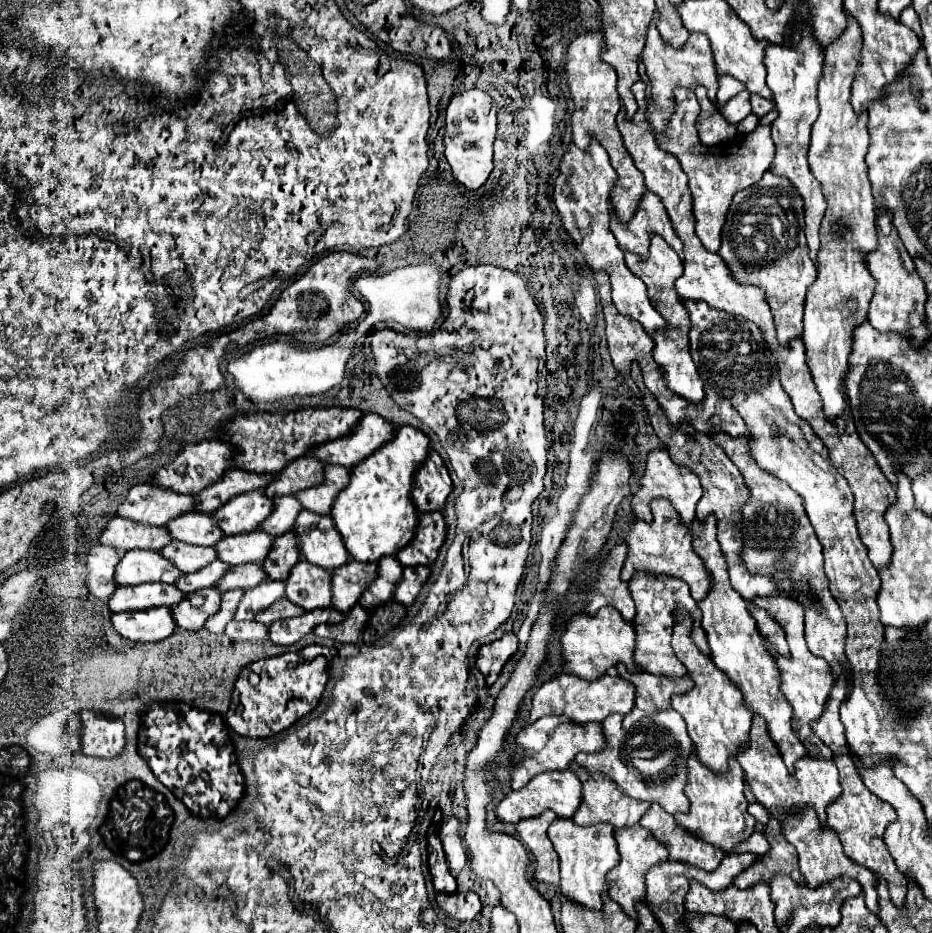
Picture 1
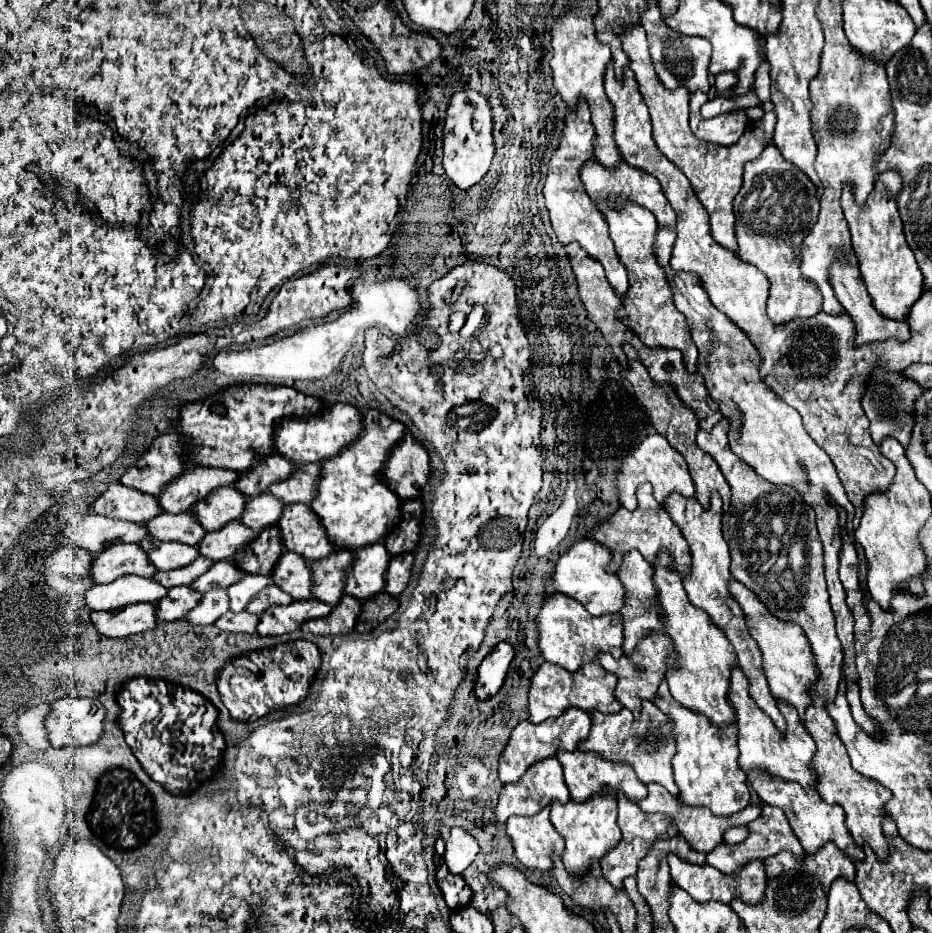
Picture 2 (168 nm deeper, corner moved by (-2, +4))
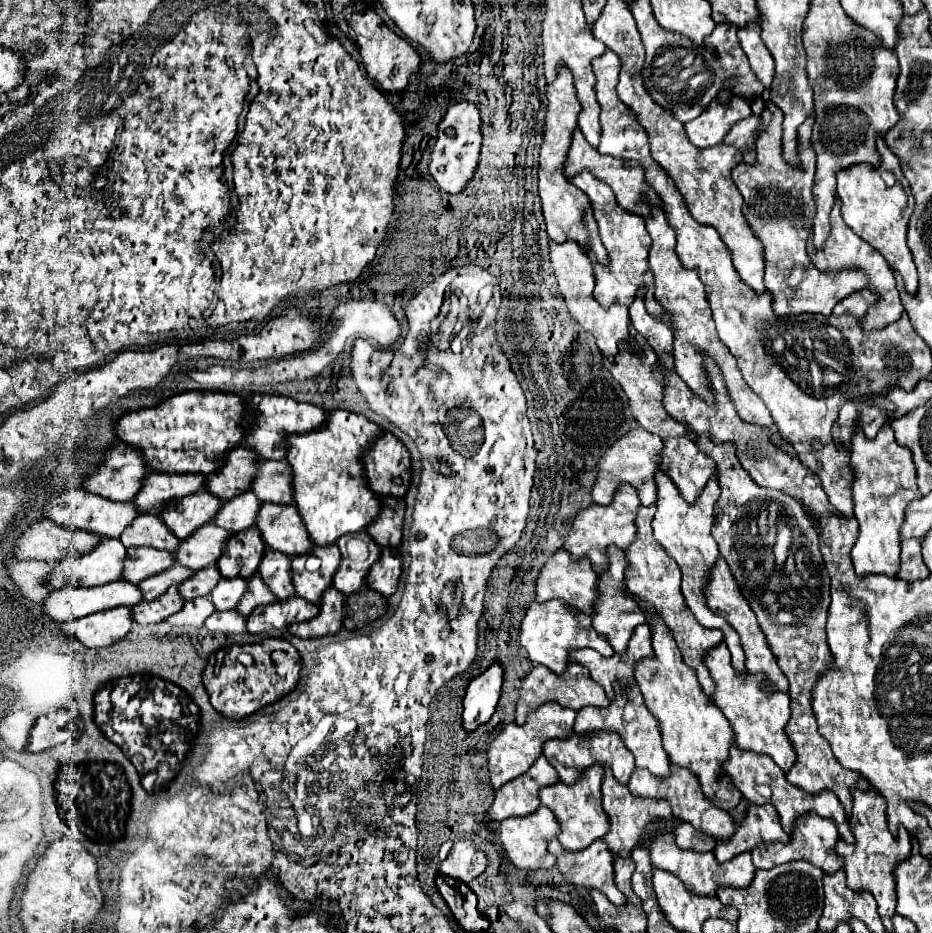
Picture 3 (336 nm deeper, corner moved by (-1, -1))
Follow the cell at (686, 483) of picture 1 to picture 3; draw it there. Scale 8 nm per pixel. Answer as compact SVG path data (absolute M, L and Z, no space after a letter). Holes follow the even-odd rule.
M630 430L626 436L622 436L600 458L598 480L596 480L596 486L592 490L594 502L602 504L602 506L608 506L608 504L612 504L614 494L618 492L620 484L632 484L632 486L636 486L636 490L640 494L642 506L652 506L656 502L656 498L658 498L654 474L662 472L662 464L660 464L662 448L664 448L664 442L656 434L650 434L646 430Z

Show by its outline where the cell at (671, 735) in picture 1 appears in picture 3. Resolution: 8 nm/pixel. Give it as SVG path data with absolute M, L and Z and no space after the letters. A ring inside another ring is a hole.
M632 690L632 694L628 694L628 698L614 698L608 708L590 708L590 706L582 708L576 716L574 732L578 736L588 736L588 734L596 734L596 732L616 732L622 738L622 742L626 744L626 748L634 754L636 768L644 768L662 780L670 776L670 762L668 762L668 754L660 742L660 730L656 726L656 718L652 718L652 714L648 714L648 708L644 706L640 690Z

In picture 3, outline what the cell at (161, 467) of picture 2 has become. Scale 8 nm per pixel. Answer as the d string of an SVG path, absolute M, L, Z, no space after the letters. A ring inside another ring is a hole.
M120 442L110 450L104 466L100 466L100 470L92 474L82 486L110 500L130 502L136 498L144 478L150 472L144 462L146 458L140 450Z

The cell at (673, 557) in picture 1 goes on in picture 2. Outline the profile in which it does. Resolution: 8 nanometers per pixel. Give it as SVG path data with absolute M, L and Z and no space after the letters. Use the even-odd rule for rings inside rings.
M643 483L637 489L637 509L635 511L627 511L625 507L619 507L611 519L607 519L605 523L597 525L595 529L591 529L589 537L599 541L601 545L605 545L611 551L611 561L607 565L609 573L615 573L621 567L621 559L627 551L637 549L649 563L653 563L657 559L657 551L661 547L669 549L673 559L675 559L675 569L679 575L683 575L689 569L689 545L685 541L685 537L681 537L681 531L677 529L677 525L671 521L671 517L665 513L665 509L655 501L655 497L651 495L651 485Z

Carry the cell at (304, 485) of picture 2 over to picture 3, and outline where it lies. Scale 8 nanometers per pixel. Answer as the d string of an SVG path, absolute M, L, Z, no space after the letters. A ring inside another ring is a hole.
M260 460L260 478L252 482L252 492L262 502L292 504L294 484L288 460Z

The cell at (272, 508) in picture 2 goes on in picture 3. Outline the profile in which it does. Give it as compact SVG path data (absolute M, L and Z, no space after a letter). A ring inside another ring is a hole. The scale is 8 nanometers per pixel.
M240 494L232 500L226 500L220 514L214 518L218 526L224 526L226 530L246 530L256 524L256 516L260 512L262 502L256 498L256 494Z

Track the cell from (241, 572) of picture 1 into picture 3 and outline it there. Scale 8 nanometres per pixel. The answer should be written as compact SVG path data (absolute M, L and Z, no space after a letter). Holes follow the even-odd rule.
M208 566L204 570L198 570L192 578L188 578L188 582L182 582L178 588L184 600L192 600L198 596L208 596L220 580L220 570L216 570L216 566Z

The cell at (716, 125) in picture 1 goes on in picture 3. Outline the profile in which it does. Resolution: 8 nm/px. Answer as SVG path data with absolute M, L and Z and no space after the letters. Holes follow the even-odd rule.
M734 96L730 104L720 104L718 100L712 100L708 104L708 110L704 110L698 118L686 122L684 128L694 146L710 148L722 144L730 128L750 114L750 104L740 96Z

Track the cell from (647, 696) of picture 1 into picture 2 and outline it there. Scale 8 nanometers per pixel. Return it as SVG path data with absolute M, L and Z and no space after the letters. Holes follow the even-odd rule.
M649 633L649 637L645 637L645 641L641 641L641 645L637 647L637 653L633 653L633 657L623 655L619 661L615 661L609 653L599 653L597 659L605 671L617 675L619 681L615 687L615 697L621 701L623 707L627 707L635 715L641 709L641 701L643 699L651 701L653 695L657 693L659 681L667 673L667 655L671 651L673 651L671 639L665 637L665 633Z

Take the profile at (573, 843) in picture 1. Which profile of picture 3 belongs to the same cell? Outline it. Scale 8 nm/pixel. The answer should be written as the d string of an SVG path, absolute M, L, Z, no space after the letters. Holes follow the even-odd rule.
M590 766L588 772L584 772L584 776L580 776L580 780L576 780L574 786L566 786L560 782L556 786L550 786L550 788L546 786L544 790L540 790L540 802L554 812L562 828L558 840L562 848L568 852L584 850L596 838L604 838L610 832L608 814L602 808L602 778L604 778L604 768Z

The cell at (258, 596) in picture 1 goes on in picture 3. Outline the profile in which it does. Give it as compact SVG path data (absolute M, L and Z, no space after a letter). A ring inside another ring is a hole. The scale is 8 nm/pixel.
M222 578L216 590L212 590L210 600L218 612L234 610L246 590L248 590L248 582L244 578Z

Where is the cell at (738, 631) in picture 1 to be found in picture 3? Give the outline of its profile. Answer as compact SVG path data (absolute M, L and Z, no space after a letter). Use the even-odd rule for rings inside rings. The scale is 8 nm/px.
M664 472L656 473L656 486L658 486L658 502L656 502L656 516L652 520L652 528L654 528L654 538L664 546L664 550L676 560L676 564L682 570L682 594L686 600L686 606L692 610L692 614L696 616L696 620L702 626L708 628L718 628L724 632L726 638L726 646L732 654L732 666L736 668L736 672L746 674L746 658L744 658L744 650L740 644L740 636L736 634L736 630L718 614L714 614L708 604L706 604L706 594L704 594L704 586L710 580L710 570L716 564L716 560L720 558L718 552L718 544L712 538L712 526L714 526L714 506L720 498L720 486L718 480L712 478L708 480L708 484L704 486L704 492L700 494L700 498L696 500L696 506L690 506L688 502L684 502L684 498L680 496L678 488L674 486L674 482L670 480L670 476Z

